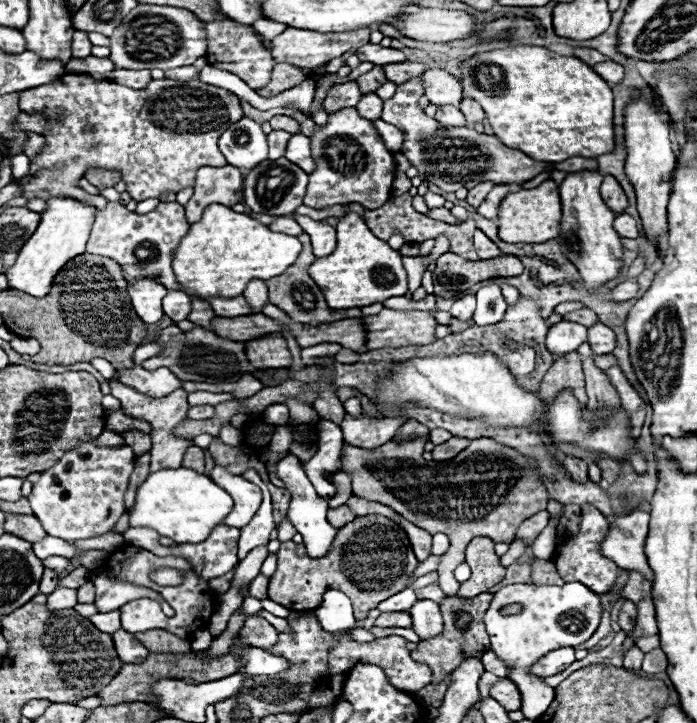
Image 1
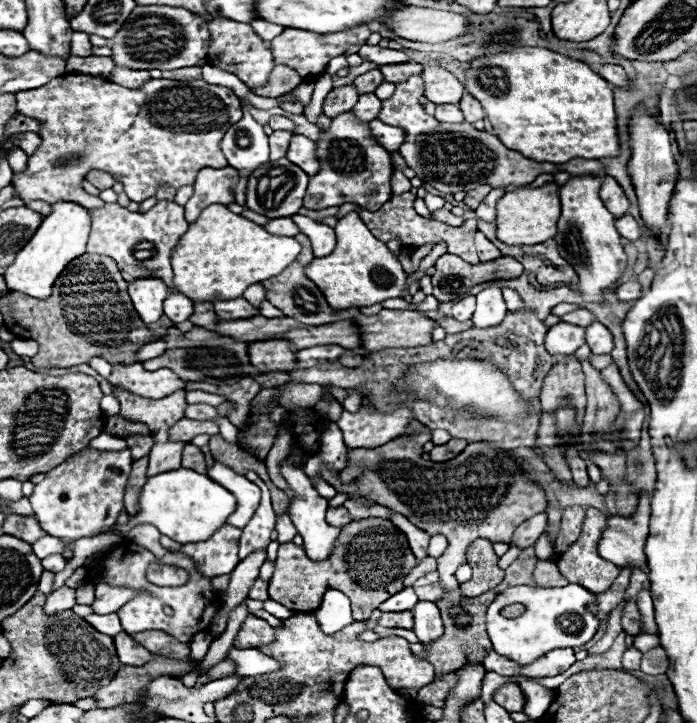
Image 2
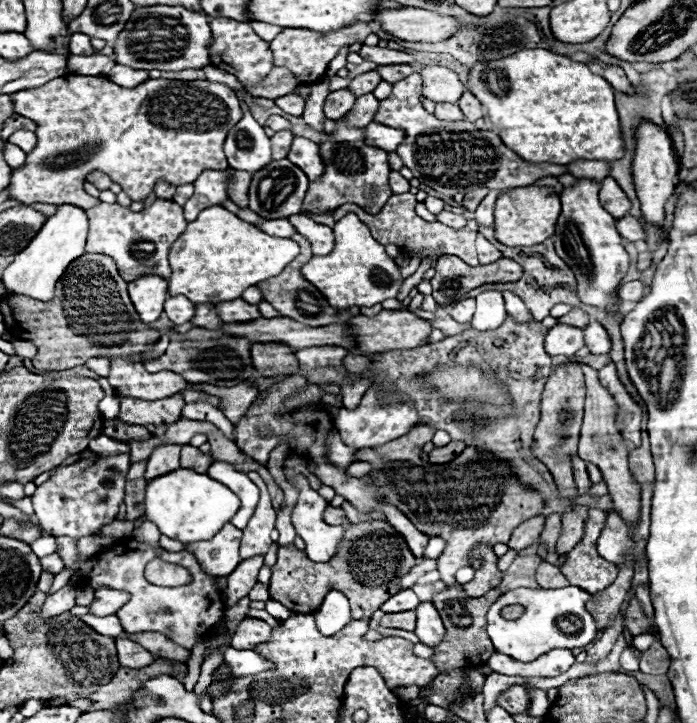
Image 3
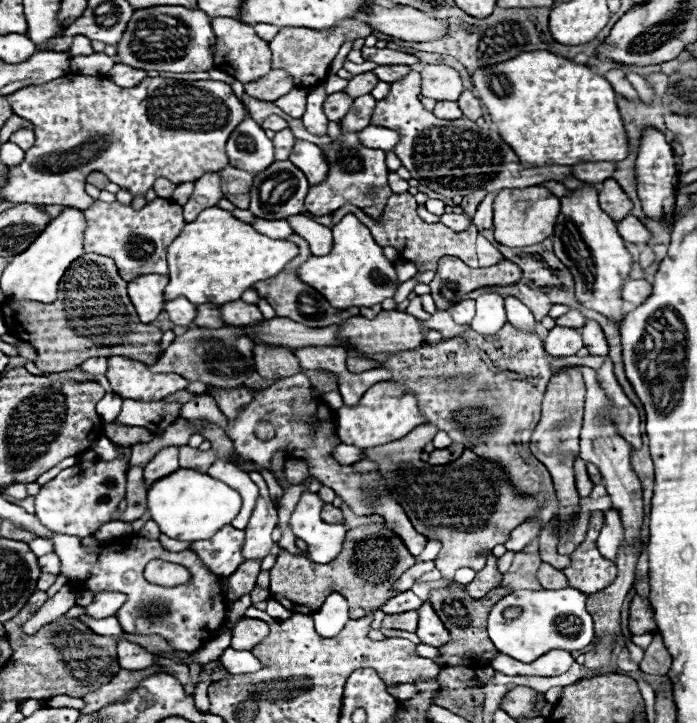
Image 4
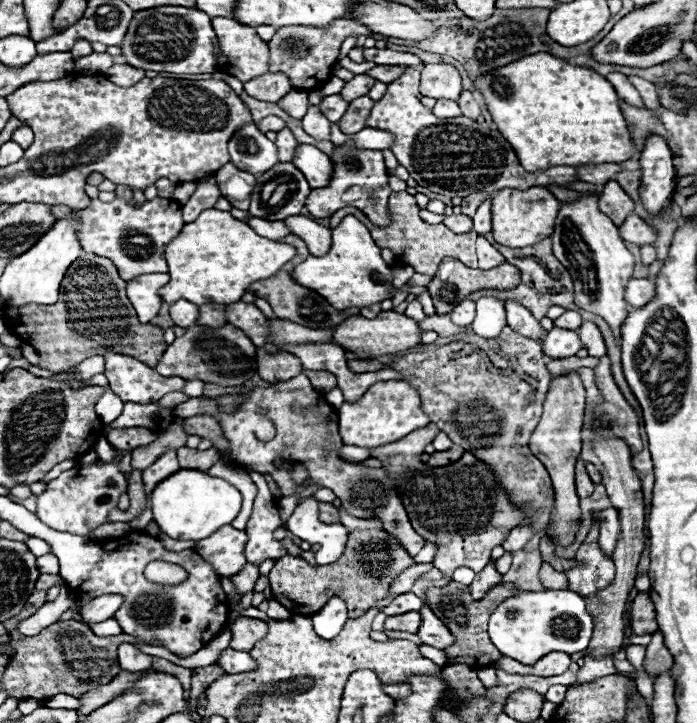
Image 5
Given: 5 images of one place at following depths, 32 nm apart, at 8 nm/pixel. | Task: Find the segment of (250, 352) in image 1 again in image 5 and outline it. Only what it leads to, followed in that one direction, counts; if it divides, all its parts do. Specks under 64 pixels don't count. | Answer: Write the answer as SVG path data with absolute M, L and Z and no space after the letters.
M256 348L256 364L258 364L258 374L268 382L282 382L302 372L300 360L284 350L270 354L262 348Z

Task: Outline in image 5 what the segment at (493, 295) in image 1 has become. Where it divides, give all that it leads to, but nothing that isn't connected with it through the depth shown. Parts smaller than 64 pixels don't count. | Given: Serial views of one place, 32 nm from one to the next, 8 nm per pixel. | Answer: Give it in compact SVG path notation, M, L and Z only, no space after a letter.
M484 296L476 302L476 318L472 330L482 338L494 338L506 326L504 302L494 296Z

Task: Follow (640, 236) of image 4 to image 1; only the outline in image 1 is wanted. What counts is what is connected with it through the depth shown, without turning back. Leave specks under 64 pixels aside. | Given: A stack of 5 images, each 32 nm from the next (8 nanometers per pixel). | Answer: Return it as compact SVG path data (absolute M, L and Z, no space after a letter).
M618 214L614 218L614 228L622 238L636 238L638 236L638 228L636 228L636 220L630 214Z

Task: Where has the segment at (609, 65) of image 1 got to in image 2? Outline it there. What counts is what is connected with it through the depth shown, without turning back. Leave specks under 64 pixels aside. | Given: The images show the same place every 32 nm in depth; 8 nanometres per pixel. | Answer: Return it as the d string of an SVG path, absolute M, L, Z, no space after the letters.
M602 64L598 74L612 86L626 86L626 72L618 64Z

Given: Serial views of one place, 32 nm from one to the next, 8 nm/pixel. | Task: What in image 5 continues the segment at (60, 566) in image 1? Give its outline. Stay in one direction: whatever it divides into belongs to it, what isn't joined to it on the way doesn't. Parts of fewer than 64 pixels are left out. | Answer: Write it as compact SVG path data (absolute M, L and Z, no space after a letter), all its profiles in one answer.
M44 554L36 560L42 574L58 574L58 560L52 554Z

